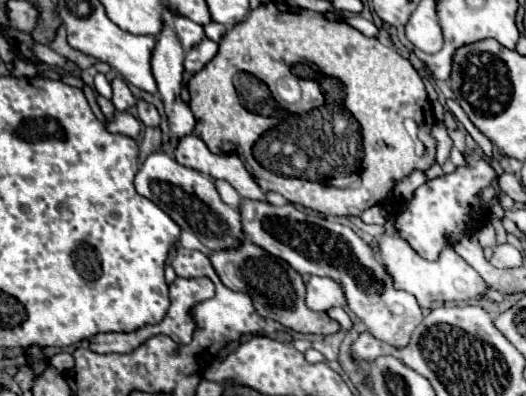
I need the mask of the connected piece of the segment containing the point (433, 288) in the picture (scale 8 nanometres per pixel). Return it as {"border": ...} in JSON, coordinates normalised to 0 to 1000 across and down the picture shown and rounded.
{"border":[[[730,591],[719,606],[719,621],[722,621],[719,652],[738,677],[745,702],[753,707],[753,727],[787,742],[802,778],[817,778],[825,763],[901,758],[901,753],[913,753],[916,737],[924,732],[924,717],[913,702],[913,692],[897,672],[890,672],[875,646],[867,646],[867,636],[859,626],[848,626],[844,636],[837,636],[837,652],[829,662],[817,662],[817,657],[806,657],[802,646],[795,646],[776,621],[776,611],[753,591],[749,596]]]}

